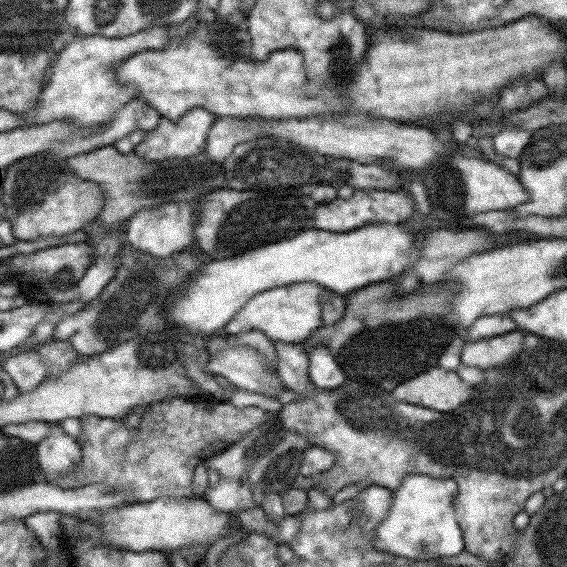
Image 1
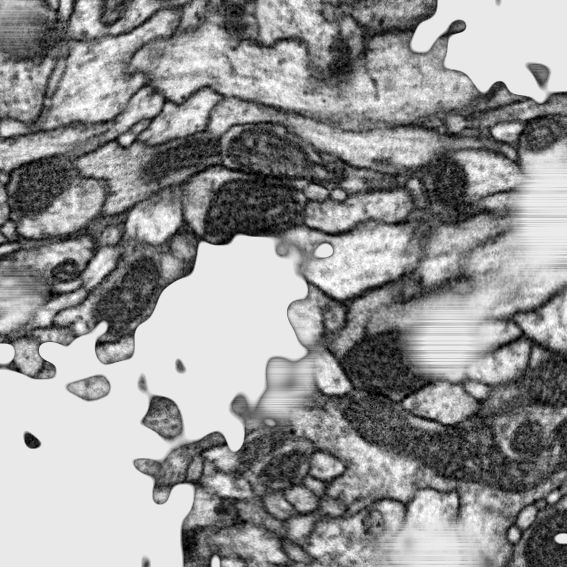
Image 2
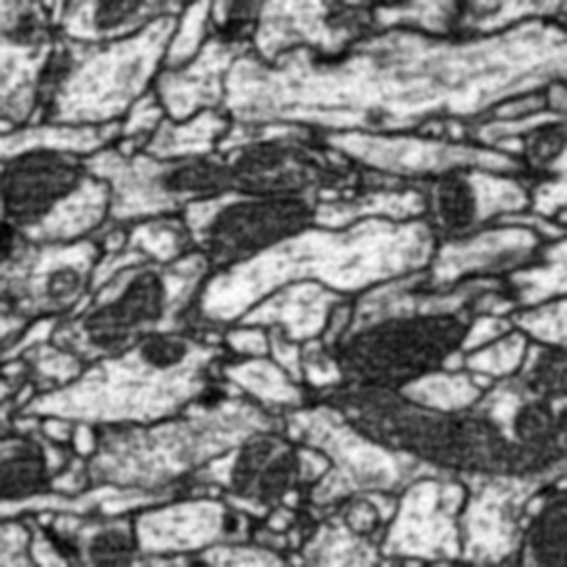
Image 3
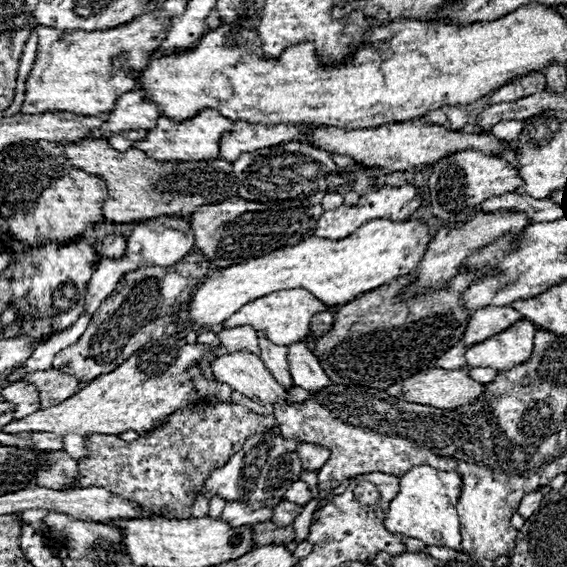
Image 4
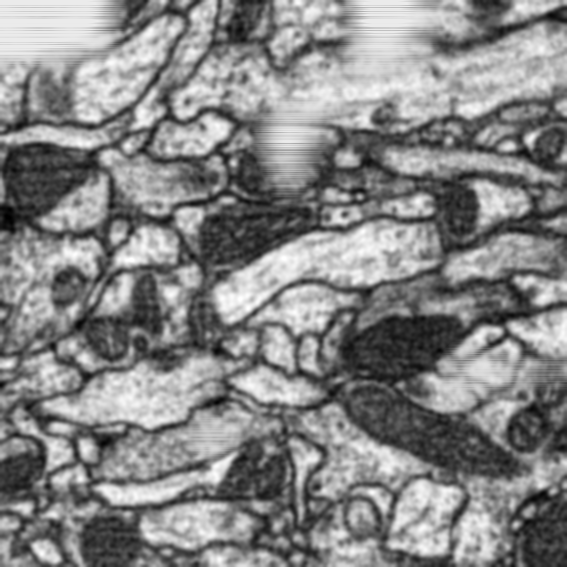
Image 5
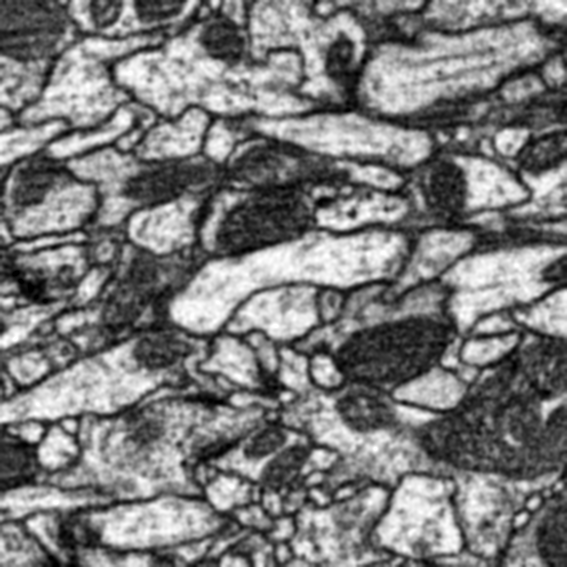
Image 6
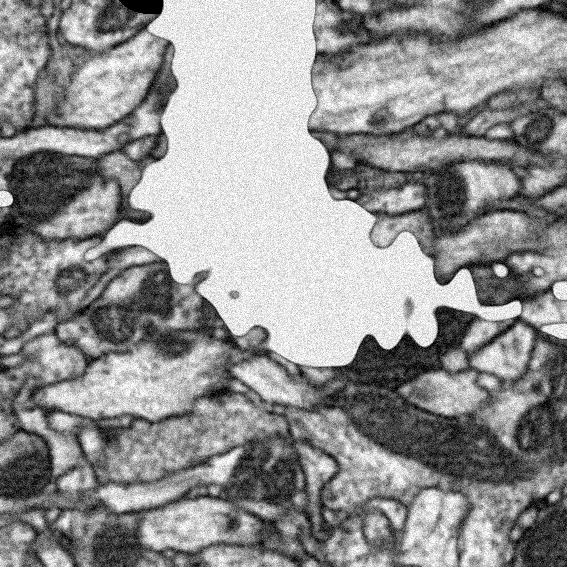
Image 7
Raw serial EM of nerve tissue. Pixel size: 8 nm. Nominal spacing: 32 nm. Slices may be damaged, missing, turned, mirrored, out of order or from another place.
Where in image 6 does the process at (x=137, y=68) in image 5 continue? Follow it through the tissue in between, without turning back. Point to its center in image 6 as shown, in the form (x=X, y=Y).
(x=80, y=89)

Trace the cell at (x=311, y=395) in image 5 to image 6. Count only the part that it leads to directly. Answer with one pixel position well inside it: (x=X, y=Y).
(x=230, y=356)

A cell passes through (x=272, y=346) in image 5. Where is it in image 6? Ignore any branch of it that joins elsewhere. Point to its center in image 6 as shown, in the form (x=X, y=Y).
(x=524, y=418)

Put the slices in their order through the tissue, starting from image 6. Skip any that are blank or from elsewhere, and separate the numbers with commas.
6, 1, 2, 4, 3, 7, 5

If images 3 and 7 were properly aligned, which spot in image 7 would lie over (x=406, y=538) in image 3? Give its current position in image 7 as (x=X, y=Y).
(x=413, y=547)

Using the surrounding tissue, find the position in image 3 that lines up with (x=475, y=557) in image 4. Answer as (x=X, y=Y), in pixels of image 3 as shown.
(x=478, y=563)

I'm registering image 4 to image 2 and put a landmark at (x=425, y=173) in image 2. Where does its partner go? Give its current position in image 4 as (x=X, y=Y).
(x=429, y=170)

